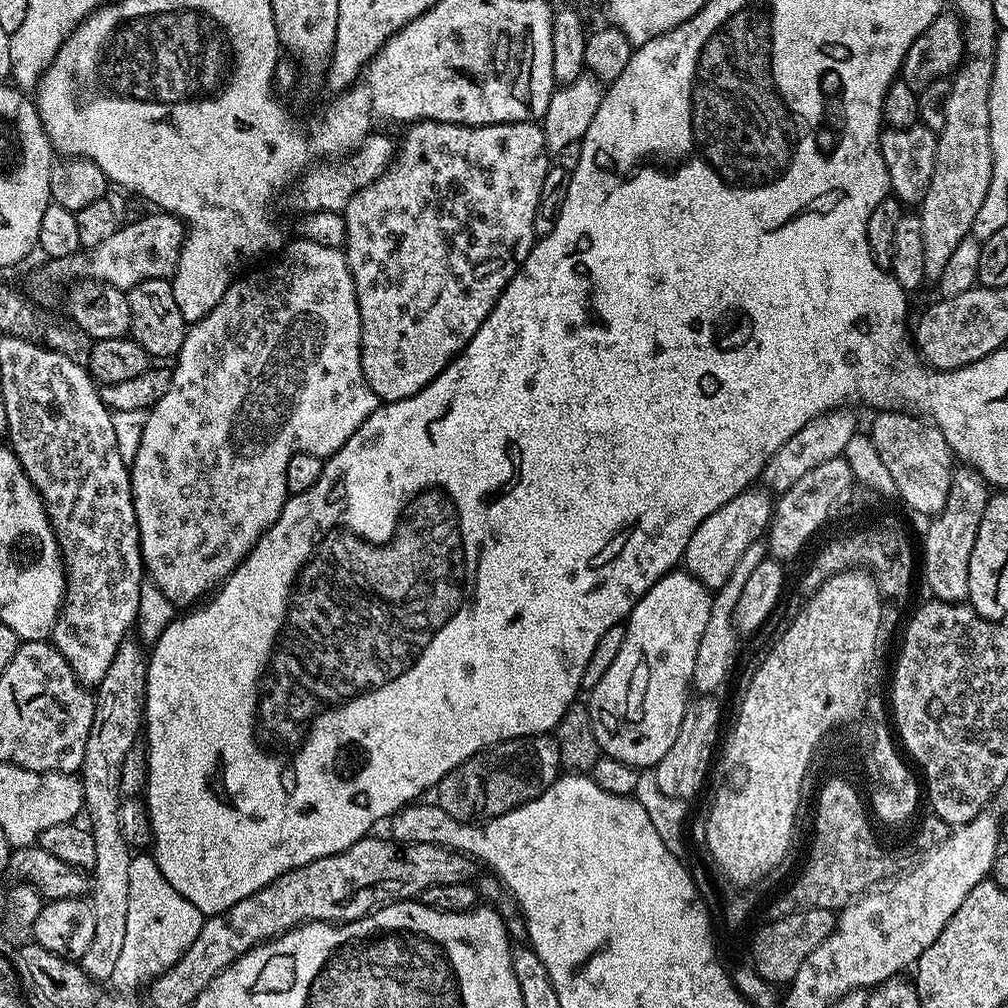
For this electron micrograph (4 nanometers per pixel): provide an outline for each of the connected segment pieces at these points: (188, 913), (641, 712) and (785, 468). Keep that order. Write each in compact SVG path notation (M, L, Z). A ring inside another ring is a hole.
M150 854L133 855L128 897L130 910L126 913L126 939L111 979L111 983L117 984L120 990L143 989L170 970L170 966L174 966L174 962L194 946L194 938L198 938L198 930L202 930L206 919L205 913L200 912L194 902L186 902L186 898L166 882L162 870L158 870L156 859Z
M673 570L636 603L626 621L618 658L614 658L610 670L602 674L586 700L590 722L594 726L594 738L598 738L603 755L618 758L618 762L626 762L638 770L648 770L664 757L670 746L674 746L678 726L682 726L682 714L690 699L698 644L709 621L712 597L709 588L687 570Z
M848 406L834 408L831 412L806 422L806 426L802 426L802 430L798 430L798 434L794 434L794 438L782 442L782 446L778 446L778 450L774 450L770 462L766 462L762 477L763 487L773 494L784 493L790 489L790 486L793 486L794 482L797 482L798 478L809 473L814 466L843 457L846 442L850 441L850 438L858 432L856 416L850 409L851 407Z

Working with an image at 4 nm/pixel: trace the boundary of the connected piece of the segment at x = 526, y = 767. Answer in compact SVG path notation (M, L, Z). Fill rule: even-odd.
M545 734L543 736L510 736L502 742L497 744L490 744L481 747L480 751L473 752L470 758L466 758L456 768L451 768L450 774L440 777L440 783L438 785L438 791L440 791L440 797L438 797L438 803L442 810L446 810L446 814L450 814L455 820L466 820L483 822L485 820L492 820L495 816L501 816L506 814L510 810L514 810L518 806L522 806L526 802L530 802L534 798L538 798L543 792L552 785L553 782L561 775L562 765L560 763L560 747L557 746L555 739L551 735Z

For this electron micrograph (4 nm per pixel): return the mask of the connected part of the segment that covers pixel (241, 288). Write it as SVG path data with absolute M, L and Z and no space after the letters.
M296 238L293 241L288 249L285 247L279 253L278 258L265 263L268 264L265 268L241 275L229 286L226 294L222 294L222 302L218 302L214 310L206 314L206 318L195 321L189 327L180 347L180 355L174 360L170 390L166 390L164 397L153 408L147 409L148 417L146 426L142 426L142 440L138 442L138 452L130 461L132 501L136 525L140 531L140 556L144 559L147 579L157 584L166 594L166 598L170 598L170 602L180 610L195 605L199 596L207 597L246 559L261 534L279 518L284 502L290 495L286 486L286 465L290 458L294 458L294 454L299 452L309 452L325 458L332 456L358 431L362 422L366 422L366 418L374 414L378 406L374 390L370 390L362 374L360 311L356 301L354 278L350 274L343 251L309 240Z

